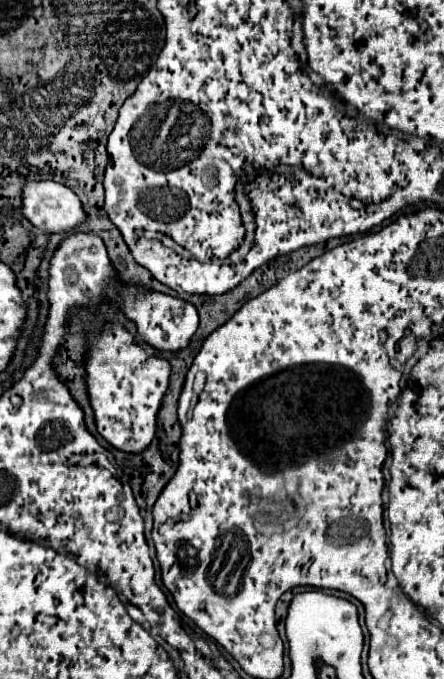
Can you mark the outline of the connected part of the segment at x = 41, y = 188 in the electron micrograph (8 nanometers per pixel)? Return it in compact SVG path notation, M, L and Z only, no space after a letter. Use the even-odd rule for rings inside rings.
M28 182L22 214L42 232L74 232L88 220L80 198L58 182Z

